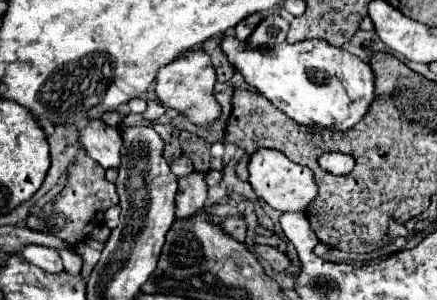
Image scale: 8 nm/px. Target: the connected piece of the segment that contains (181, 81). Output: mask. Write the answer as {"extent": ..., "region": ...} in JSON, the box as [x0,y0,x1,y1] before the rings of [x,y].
{"extent":[156,49,220,127],"region":[[[192,49],[192,53],[186,53],[158,71],[156,95],[164,105],[184,113],[192,123],[206,127],[220,115],[220,105],[214,99],[214,83],[216,69],[212,67],[212,59],[202,49]]]}

